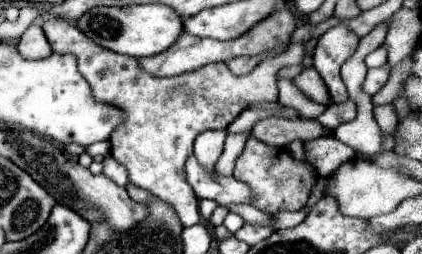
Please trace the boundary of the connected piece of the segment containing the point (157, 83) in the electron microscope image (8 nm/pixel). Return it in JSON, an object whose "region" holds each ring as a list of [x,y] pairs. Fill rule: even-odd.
{"region":[[[50,18],[42,28],[54,52],[74,54],[78,58],[78,70],[88,80],[92,96],[122,110],[122,122],[110,136],[110,154],[128,170],[130,184],[170,202],[184,226],[200,222],[198,198],[188,184],[184,170],[196,136],[206,130],[226,130],[228,124],[234,122],[252,104],[276,102],[278,70],[284,66],[300,64],[304,56],[304,44],[288,44],[286,52],[262,60],[258,68],[246,76],[234,76],[228,66],[220,62],[208,64],[206,68],[192,74],[160,78],[148,74],[138,64],[138,60],[98,46],[74,24],[62,18]]]}

